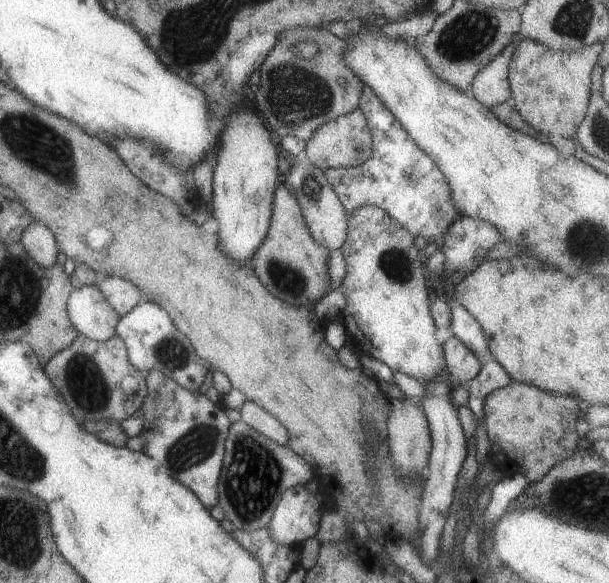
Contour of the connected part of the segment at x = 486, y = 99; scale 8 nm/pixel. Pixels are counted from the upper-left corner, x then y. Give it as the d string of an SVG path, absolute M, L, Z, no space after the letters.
M520 42L508 44L489 64L480 70L472 80L472 94L486 107L507 103L511 99L507 71L514 48Z

